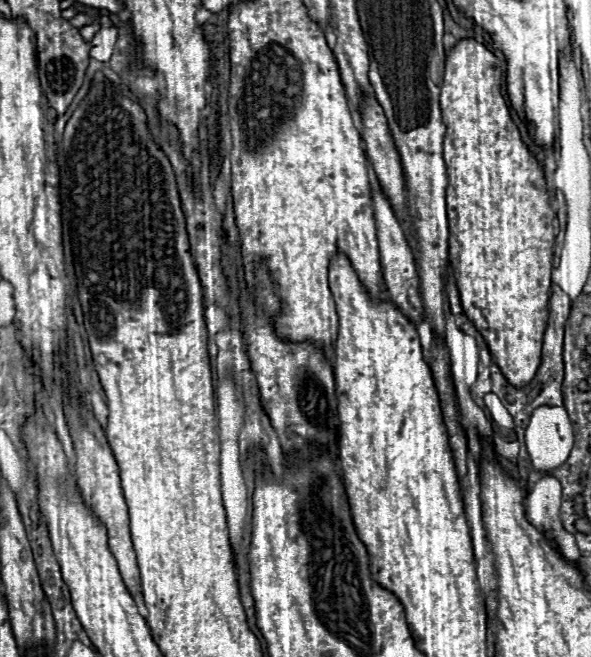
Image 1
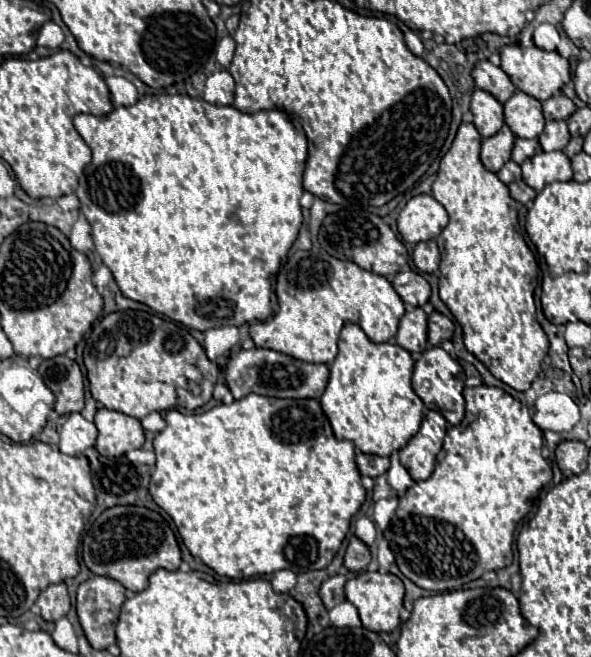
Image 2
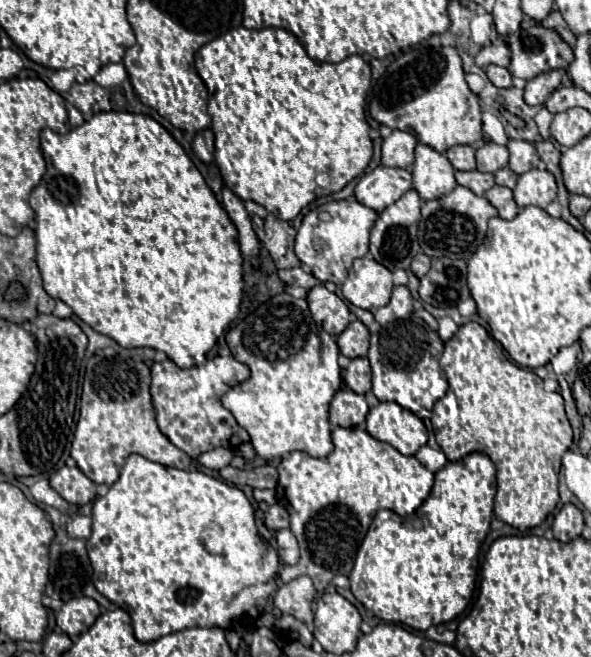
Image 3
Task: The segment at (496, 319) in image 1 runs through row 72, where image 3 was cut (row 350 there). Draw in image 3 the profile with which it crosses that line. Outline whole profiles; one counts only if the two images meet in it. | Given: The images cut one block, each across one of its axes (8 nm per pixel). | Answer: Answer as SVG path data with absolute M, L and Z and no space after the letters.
M466 322L460 326L460 330L444 344L444 354L440 358L440 367L442 368L446 378L448 378L448 392L444 398L440 398L434 408L432 408L432 428L434 428L434 436L436 436L436 442L440 444L442 452L446 454L448 460L460 460L464 458L464 454L468 452L484 452L490 456L490 460L496 464L498 468L498 492L496 492L496 500L494 500L494 514L498 520L518 528L518 530L528 530L528 528L534 528L538 526L558 504L558 472L560 472L560 460L562 460L562 454L572 446L572 428L570 428L570 422L566 418L566 412L564 412L564 400L558 392L546 392L544 390L544 382L540 376L536 376L536 372L532 370L524 370L516 364L512 364L504 352L502 352L502 346L496 346L494 338L490 338L488 330L478 324L478 322Z

